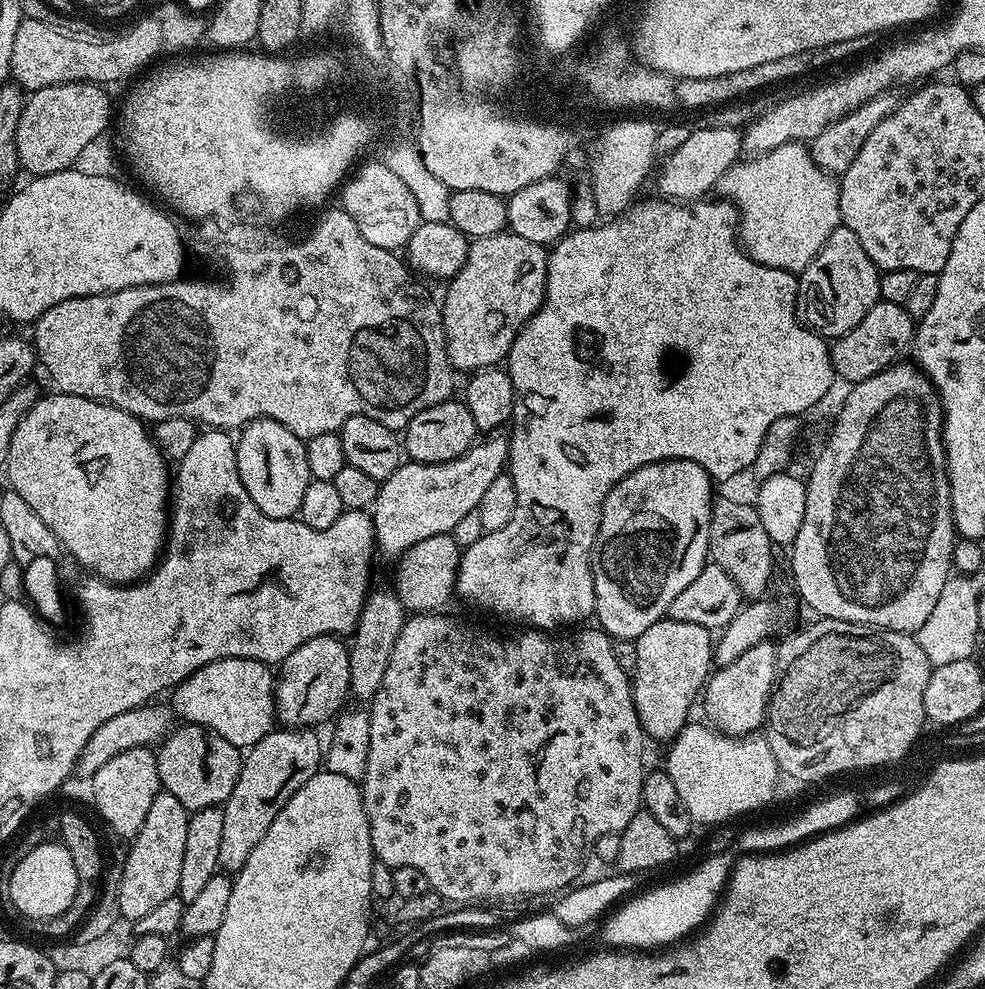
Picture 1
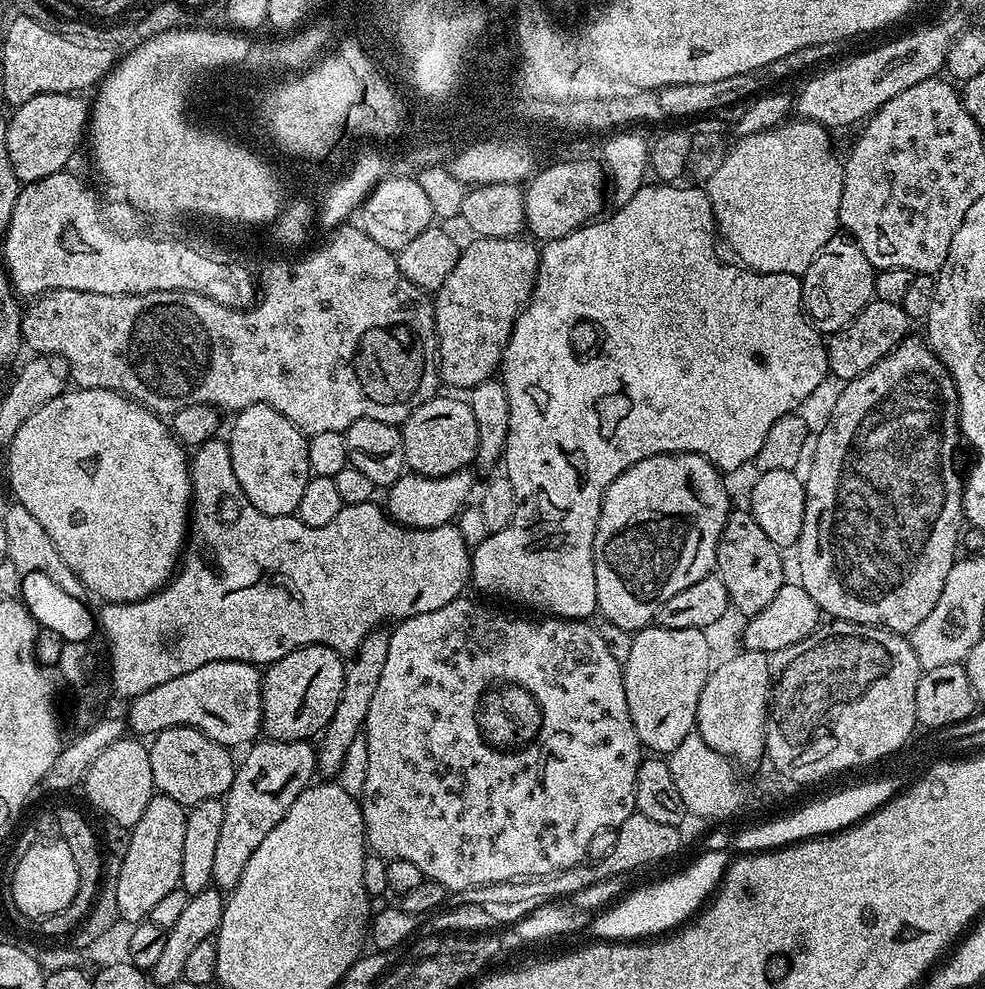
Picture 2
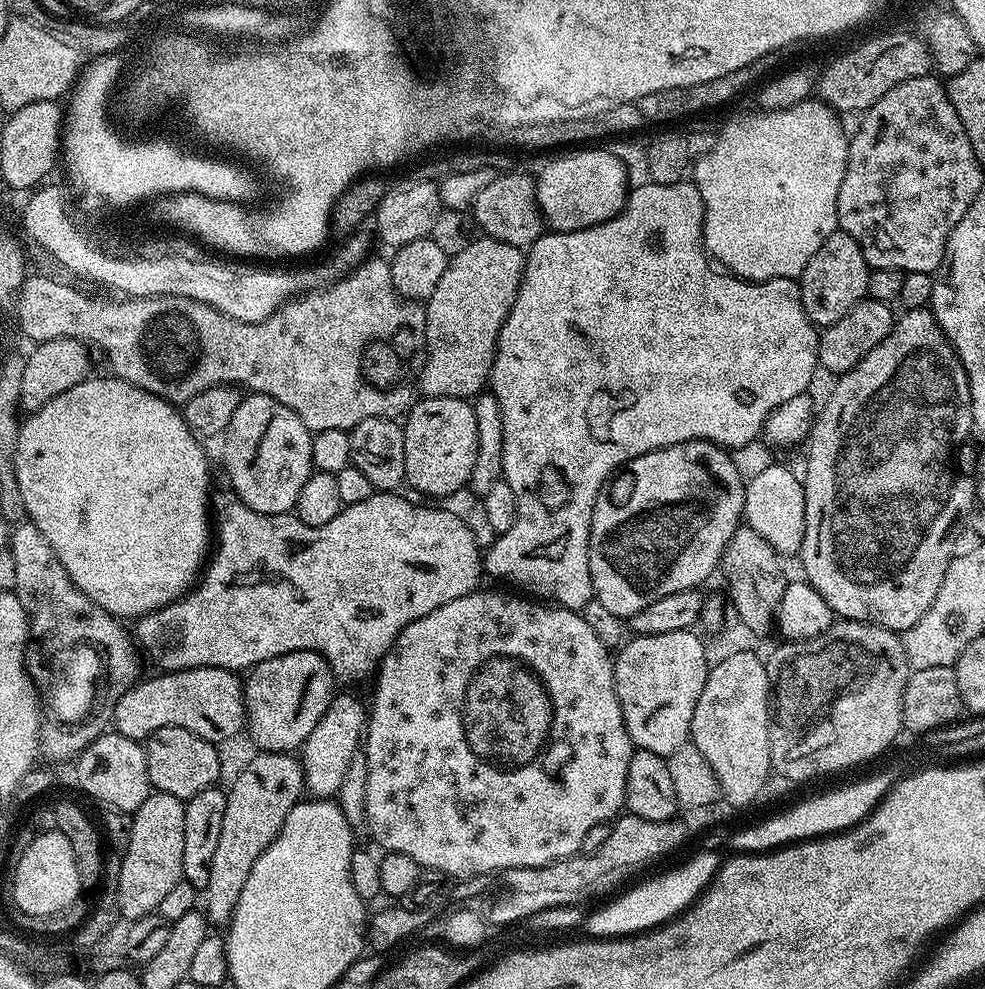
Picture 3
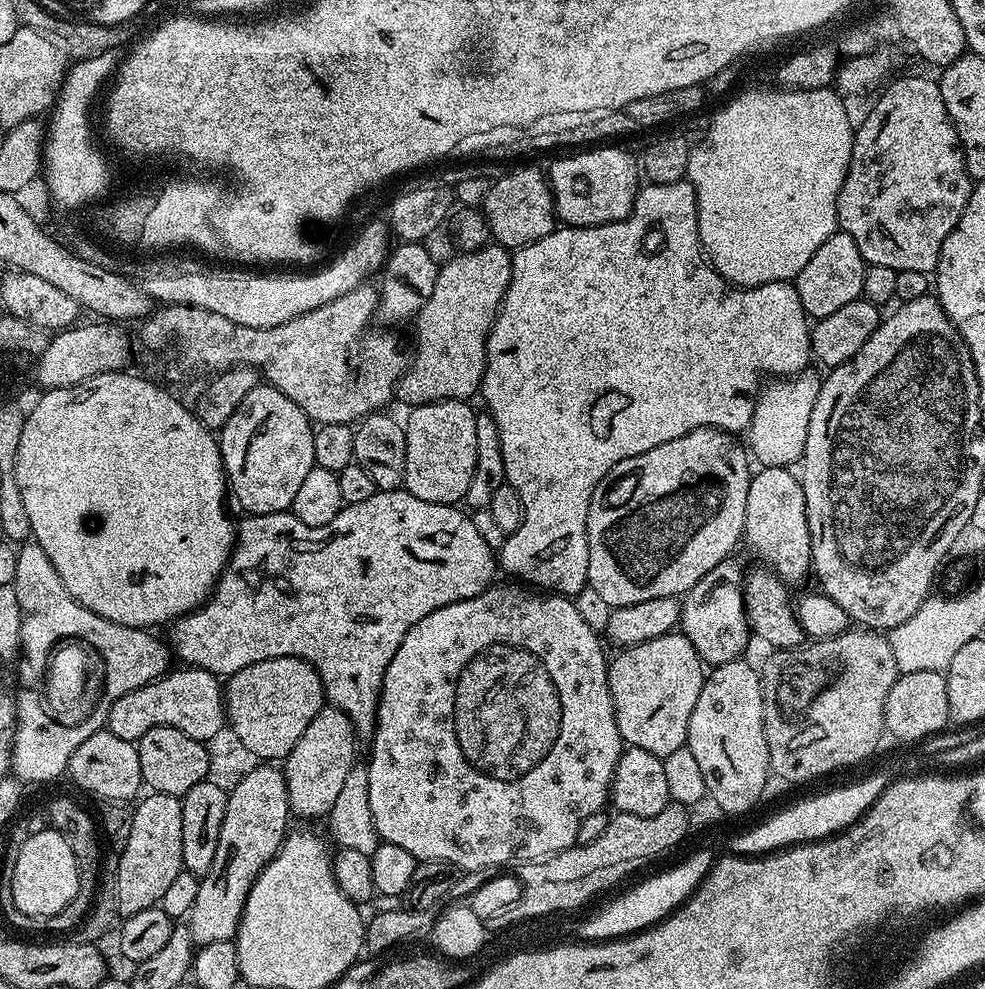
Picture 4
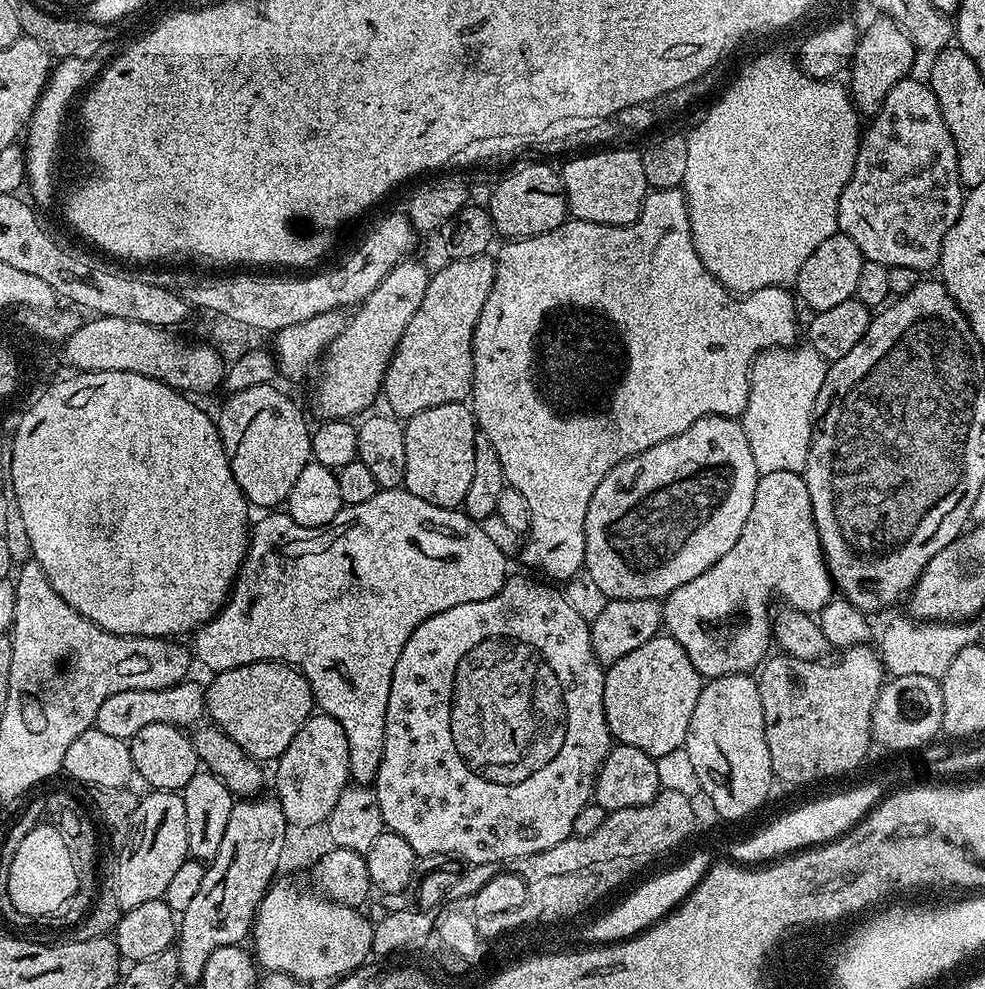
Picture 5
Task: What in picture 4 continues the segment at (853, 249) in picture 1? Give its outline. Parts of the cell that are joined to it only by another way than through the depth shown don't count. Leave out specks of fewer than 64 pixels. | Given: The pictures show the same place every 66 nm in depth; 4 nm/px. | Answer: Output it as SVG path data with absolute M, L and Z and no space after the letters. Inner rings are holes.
M838 230L833 236L826 238L826 242L822 242L822 246L818 246L818 250L814 250L814 258L810 258L810 262L806 262L806 266L802 266L802 270L794 281L798 290L798 298L802 298L802 306L809 317L819 318L826 314L834 314L834 310L846 306L846 302L861 299L864 290L865 267L866 262L862 258L854 238L850 238L850 234Z

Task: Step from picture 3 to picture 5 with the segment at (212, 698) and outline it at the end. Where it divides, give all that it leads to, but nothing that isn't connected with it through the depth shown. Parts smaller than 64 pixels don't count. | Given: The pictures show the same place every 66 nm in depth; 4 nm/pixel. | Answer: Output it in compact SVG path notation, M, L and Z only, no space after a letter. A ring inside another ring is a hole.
M189 678L183 680L181 684L175 684L169 688L159 688L158 690L122 690L118 694L110 694L106 702L96 712L94 721L95 727L102 730L102 734L111 734L113 738L130 741L138 730L145 726L154 726L155 724L175 724L177 726L188 726L184 724L199 725L205 719L206 709L204 707L204 688L196 685L195 679Z

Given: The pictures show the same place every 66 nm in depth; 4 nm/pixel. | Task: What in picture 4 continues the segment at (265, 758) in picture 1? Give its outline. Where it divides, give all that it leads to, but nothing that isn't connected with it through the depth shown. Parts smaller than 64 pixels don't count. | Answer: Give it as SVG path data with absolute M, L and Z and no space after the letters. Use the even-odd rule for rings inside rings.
M268 762L257 763L234 788L228 792L226 802L226 818L222 818L222 834L218 834L218 850L214 854L214 862L210 870L200 880L198 898L194 898L194 906L188 911L186 926L192 935L193 945L222 942L235 937L240 928L240 919L246 906L246 898L258 878L258 874L280 852L284 838L290 831L290 813L288 811L288 791L286 778L279 767Z

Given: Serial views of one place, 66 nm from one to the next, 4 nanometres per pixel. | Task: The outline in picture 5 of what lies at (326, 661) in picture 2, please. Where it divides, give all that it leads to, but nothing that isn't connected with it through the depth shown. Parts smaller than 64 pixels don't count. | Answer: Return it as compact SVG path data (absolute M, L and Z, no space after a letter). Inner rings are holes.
M277 660L234 666L234 670L222 670L211 679L204 688L207 719L256 761L279 760L286 746L294 742L294 734L298 734L313 715L310 682L297 668Z

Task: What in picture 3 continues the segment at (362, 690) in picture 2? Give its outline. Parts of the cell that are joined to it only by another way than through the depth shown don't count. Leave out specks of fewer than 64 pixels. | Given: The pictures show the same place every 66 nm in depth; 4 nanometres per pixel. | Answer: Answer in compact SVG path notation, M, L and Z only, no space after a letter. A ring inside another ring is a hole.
M337 691L333 695L326 714L322 714L322 722L314 726L310 738L306 738L304 747L299 749L298 759L304 771L304 787L312 798L332 798L342 786L342 778L346 778L346 770L357 759L362 748L362 737L366 732L366 704L348 692Z

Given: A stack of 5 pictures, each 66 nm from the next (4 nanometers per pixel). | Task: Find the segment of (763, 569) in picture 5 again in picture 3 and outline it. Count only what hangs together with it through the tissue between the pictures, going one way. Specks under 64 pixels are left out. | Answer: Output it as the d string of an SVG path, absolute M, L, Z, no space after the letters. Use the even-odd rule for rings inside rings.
M780 464L764 468L752 481L747 481L744 489L743 519L747 527L758 530L758 534L770 542L770 546L781 554L799 553L804 537L804 519L806 518L806 498L804 486L799 475Z

